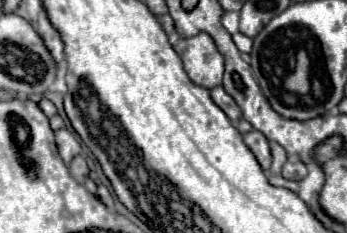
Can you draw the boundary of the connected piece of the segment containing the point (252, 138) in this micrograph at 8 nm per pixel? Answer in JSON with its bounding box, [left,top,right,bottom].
[244,130,272,170]

